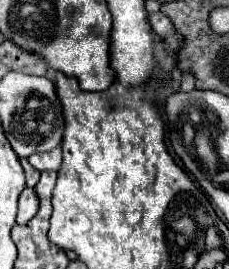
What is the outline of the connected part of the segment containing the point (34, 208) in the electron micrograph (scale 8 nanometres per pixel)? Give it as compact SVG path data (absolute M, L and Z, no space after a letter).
M27 187L23 193L21 193L21 199L19 199L19 213L17 213L17 223L19 225L25 225L29 223L39 211L39 197L37 193Z

